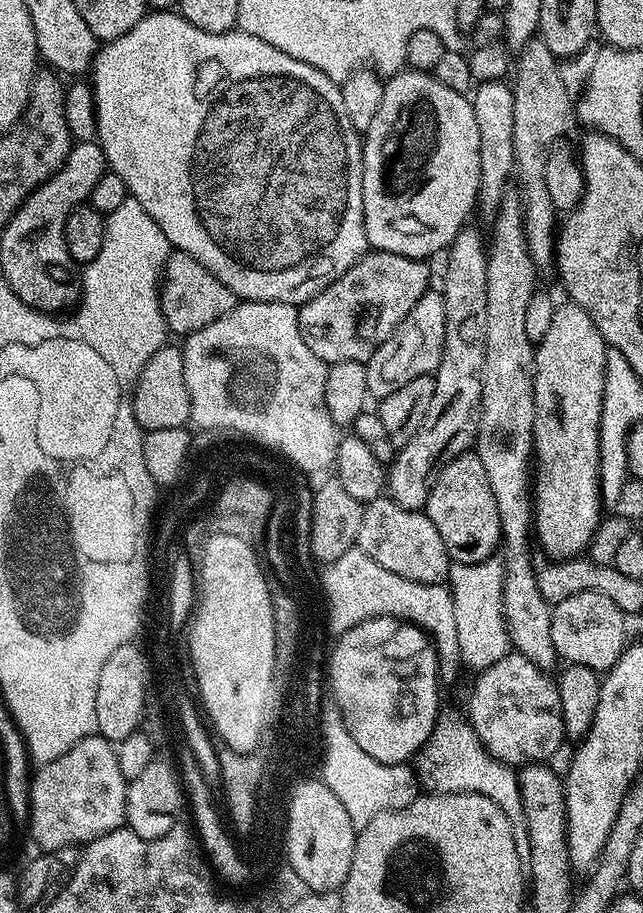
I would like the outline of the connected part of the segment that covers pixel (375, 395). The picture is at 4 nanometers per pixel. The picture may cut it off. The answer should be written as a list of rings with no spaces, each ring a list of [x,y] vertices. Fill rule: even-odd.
[[[429,290],[418,298],[414,310],[402,318],[402,322],[374,350],[374,354],[364,364],[366,370],[366,390],[373,401],[386,399],[394,390],[402,390],[406,382],[414,382],[414,378],[422,378],[435,373],[438,362],[442,358],[442,346],[446,334],[446,302],[443,291]]]

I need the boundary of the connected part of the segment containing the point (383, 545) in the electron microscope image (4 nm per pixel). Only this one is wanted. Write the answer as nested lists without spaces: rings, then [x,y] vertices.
[[[387,495],[364,505],[362,526],[358,530],[356,547],[374,558],[383,569],[416,583],[444,584],[448,578],[448,551],[434,527],[434,522],[423,511],[415,512],[398,506]]]

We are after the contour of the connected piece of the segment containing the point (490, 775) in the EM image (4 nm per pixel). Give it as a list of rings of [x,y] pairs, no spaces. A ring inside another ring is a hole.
[[[445,707],[436,720],[434,730],[427,742],[414,757],[414,771],[419,787],[428,794],[451,792],[477,792],[494,802],[506,814],[510,830],[514,830],[514,846],[524,858],[528,855],[528,831],[520,801],[520,782],[517,773],[501,760],[496,760],[484,751],[465,715],[456,708]]]

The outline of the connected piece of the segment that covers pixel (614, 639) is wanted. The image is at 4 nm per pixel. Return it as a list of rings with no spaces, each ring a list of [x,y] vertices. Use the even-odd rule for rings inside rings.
[[[583,592],[566,598],[566,602],[552,608],[552,637],[557,657],[568,664],[586,666],[597,674],[607,673],[626,647],[624,616],[625,613],[601,592]]]

